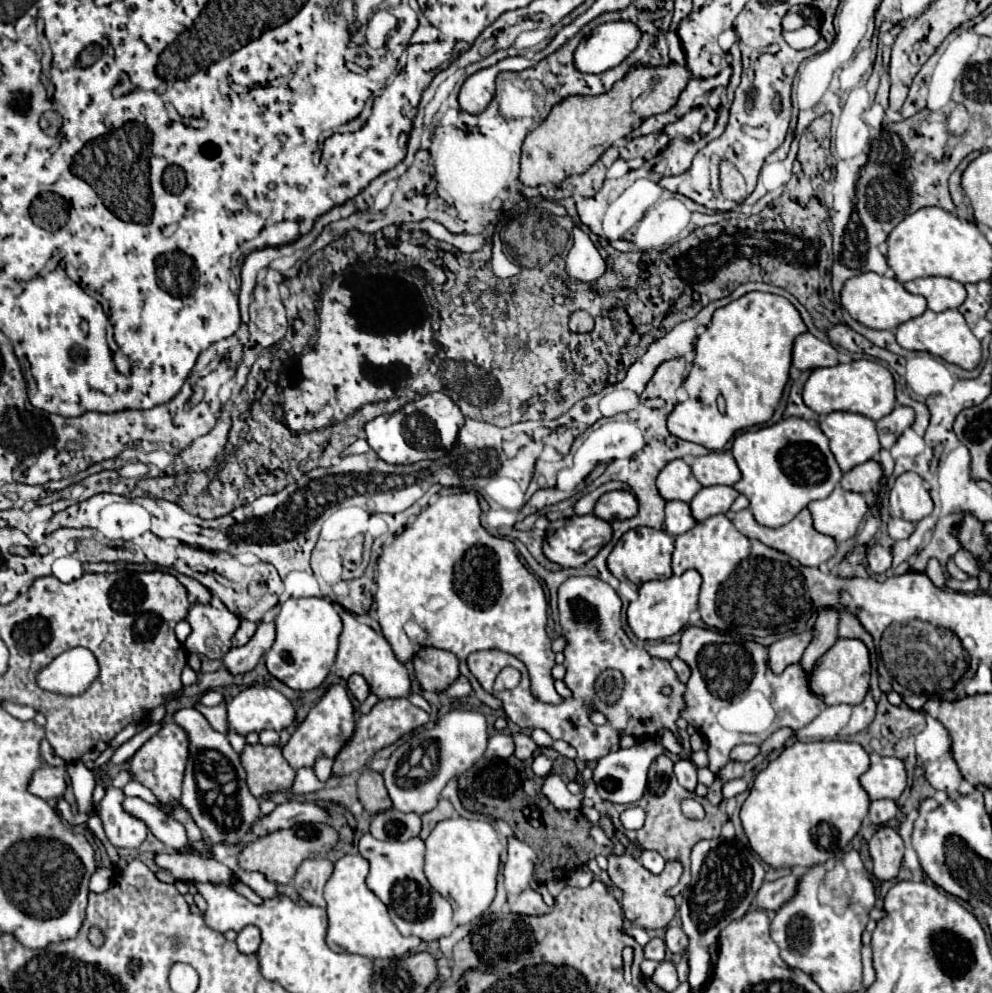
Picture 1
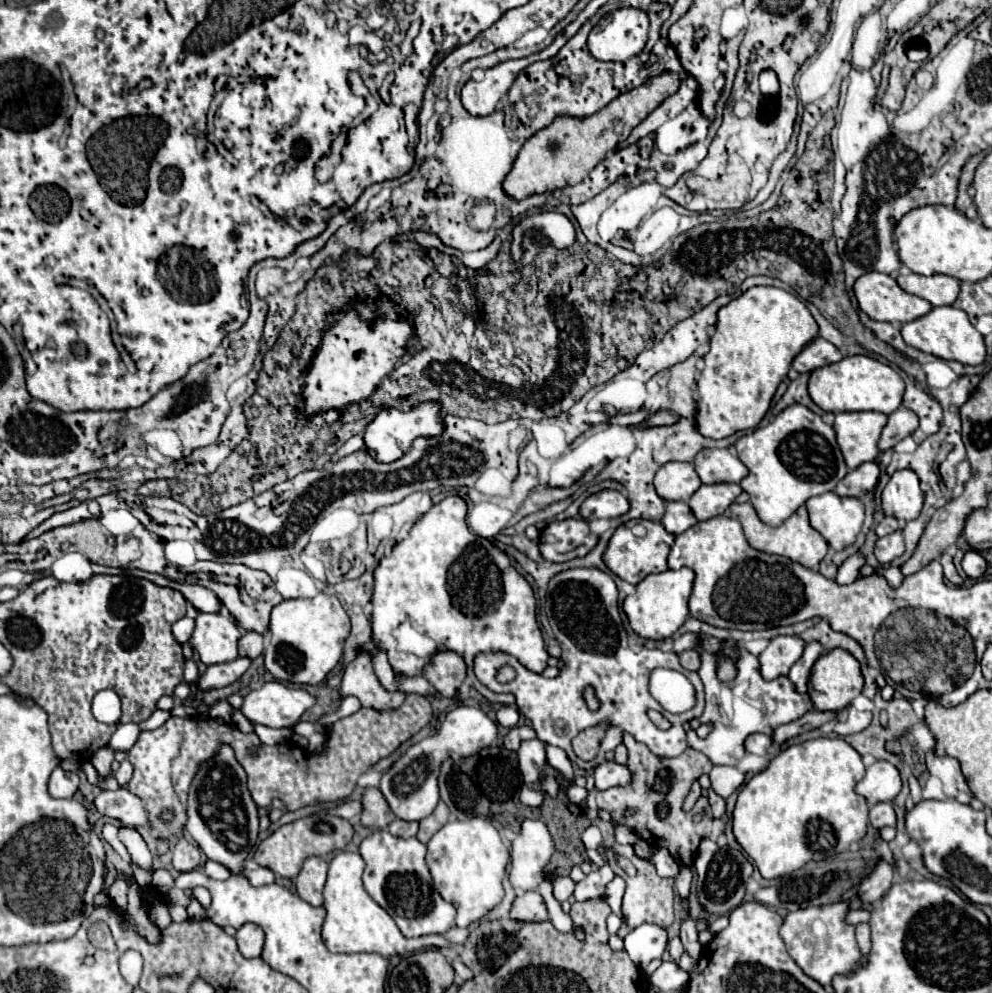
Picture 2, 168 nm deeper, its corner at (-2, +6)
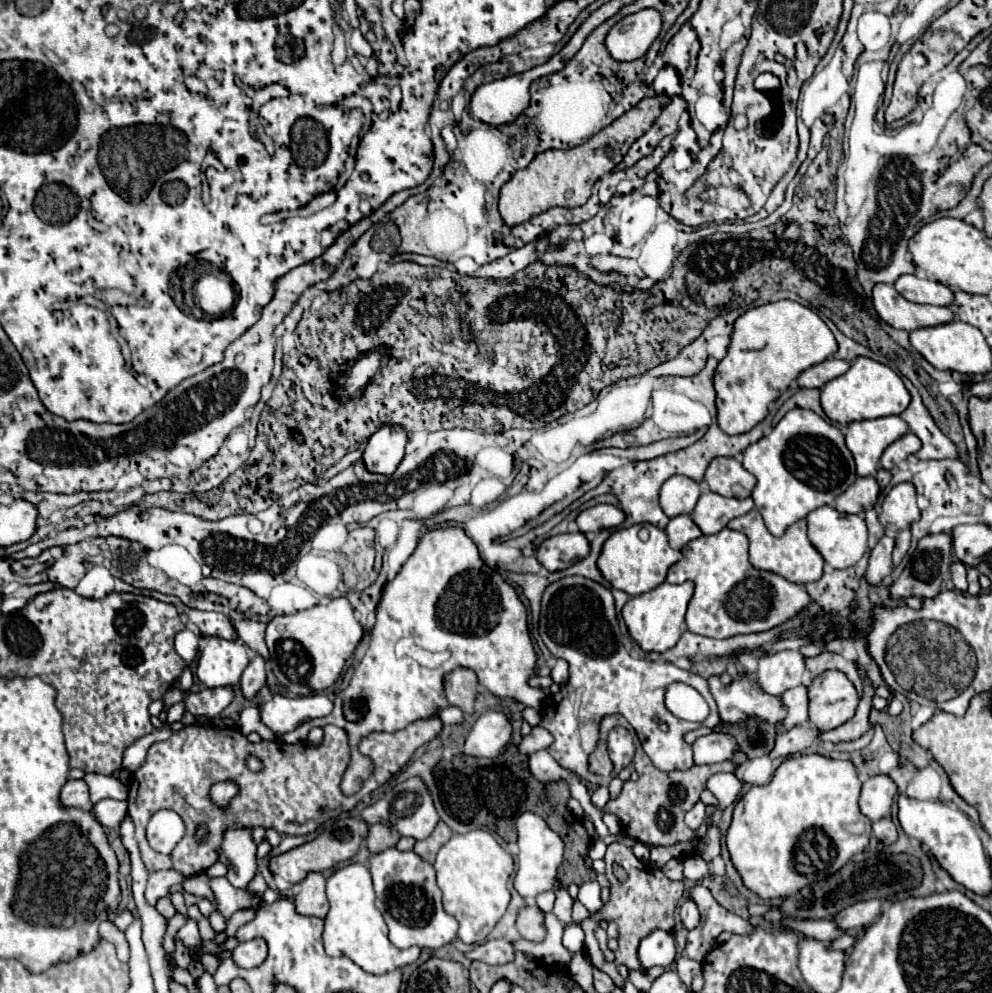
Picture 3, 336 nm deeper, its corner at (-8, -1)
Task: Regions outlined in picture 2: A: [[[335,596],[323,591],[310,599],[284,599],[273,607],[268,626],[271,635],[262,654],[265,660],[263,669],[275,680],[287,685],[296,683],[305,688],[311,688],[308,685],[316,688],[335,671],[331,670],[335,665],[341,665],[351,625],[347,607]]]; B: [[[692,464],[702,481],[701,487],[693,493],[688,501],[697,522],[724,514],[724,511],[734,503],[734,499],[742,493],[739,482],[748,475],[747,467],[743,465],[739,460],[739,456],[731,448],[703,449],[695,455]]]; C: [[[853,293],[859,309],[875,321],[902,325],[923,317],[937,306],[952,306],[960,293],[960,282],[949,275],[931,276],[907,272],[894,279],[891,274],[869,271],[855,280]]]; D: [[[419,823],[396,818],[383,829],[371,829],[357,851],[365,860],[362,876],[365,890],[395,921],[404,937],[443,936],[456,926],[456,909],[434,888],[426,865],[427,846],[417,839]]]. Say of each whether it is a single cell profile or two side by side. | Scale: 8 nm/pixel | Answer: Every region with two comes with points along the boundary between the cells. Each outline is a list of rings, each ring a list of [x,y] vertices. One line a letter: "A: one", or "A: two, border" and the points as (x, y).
A: one
B: two, border (702, 484), (713, 484), (715, 482), (736, 482), (738, 484)
C: two, border (896, 279), (896, 282), (903, 289), (924, 298), (933, 306)
D: two, border (385, 829), (394, 836), (404, 838), (415, 836)

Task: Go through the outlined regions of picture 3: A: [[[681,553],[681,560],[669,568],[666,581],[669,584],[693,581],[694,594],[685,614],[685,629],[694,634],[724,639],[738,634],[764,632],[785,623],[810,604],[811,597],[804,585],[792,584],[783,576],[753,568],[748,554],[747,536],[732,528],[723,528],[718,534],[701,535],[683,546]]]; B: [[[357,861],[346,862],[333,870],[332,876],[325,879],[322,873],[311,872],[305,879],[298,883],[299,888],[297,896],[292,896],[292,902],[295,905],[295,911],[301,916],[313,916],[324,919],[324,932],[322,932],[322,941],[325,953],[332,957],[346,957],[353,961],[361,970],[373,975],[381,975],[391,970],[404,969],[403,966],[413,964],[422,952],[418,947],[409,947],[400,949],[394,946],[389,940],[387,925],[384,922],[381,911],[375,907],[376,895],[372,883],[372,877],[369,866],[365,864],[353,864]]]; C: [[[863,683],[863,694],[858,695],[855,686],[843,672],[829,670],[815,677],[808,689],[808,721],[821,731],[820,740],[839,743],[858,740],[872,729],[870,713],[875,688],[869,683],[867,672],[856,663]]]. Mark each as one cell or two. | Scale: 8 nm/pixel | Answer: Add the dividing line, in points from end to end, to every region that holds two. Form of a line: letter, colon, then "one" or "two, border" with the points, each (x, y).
A: one
B: two, border (326, 879), (325, 894), (329, 906), (324, 918)
C: two, border (860, 695), (856, 710), (847, 721), (821, 733)

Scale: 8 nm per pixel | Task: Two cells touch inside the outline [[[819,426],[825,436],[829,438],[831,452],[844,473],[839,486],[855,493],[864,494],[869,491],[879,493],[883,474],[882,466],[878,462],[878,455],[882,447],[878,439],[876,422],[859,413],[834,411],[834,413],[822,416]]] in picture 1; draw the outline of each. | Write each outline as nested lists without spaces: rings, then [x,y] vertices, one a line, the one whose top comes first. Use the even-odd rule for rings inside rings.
[[[834,411],[822,416],[819,426],[829,438],[831,452],[844,474],[861,463],[878,460],[882,447],[873,419],[859,413]]]
[[[869,460],[843,474],[839,486],[846,491],[855,493],[864,494],[869,491],[879,493],[879,485],[882,486],[882,476],[880,462],[878,460]]]

